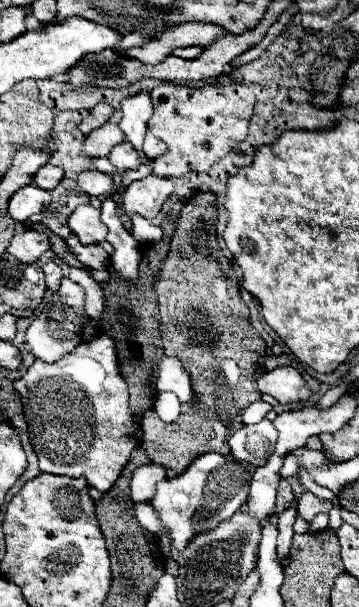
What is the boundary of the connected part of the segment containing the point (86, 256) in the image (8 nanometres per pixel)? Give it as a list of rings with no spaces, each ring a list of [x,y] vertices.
[[[71,234],[71,236],[65,240],[65,244],[67,244],[67,250],[69,250],[71,254],[75,254],[77,260],[79,260],[83,266],[87,266],[87,268],[91,268],[91,270],[107,268],[109,256],[107,256],[107,252],[105,252],[101,246],[83,246],[83,244],[79,244],[77,234]]]

